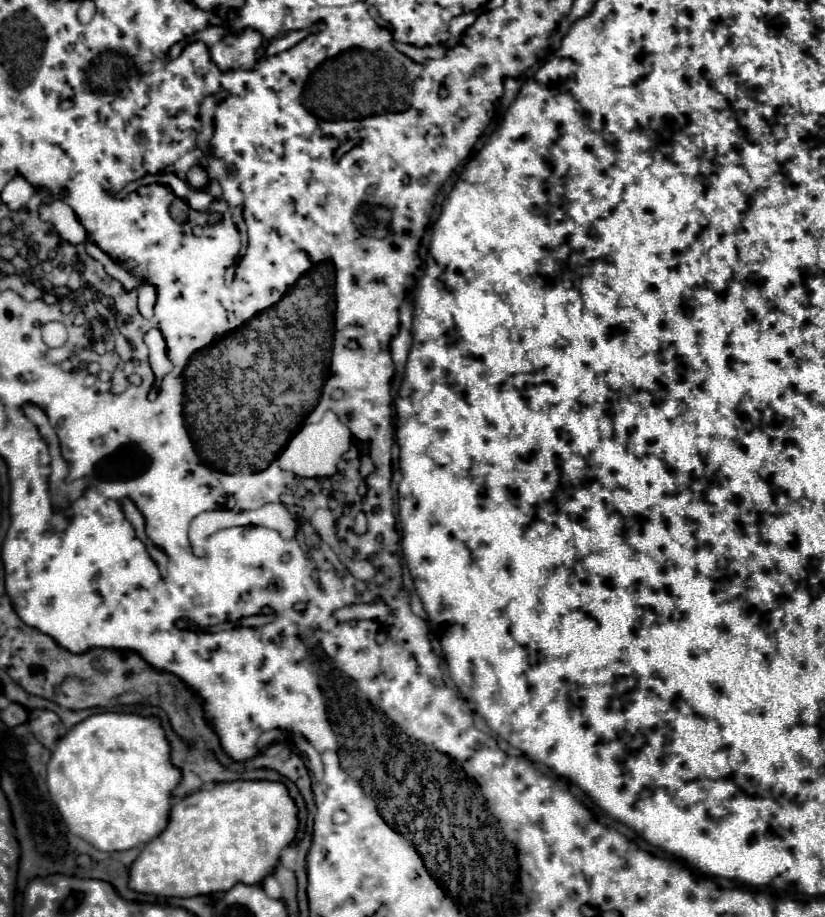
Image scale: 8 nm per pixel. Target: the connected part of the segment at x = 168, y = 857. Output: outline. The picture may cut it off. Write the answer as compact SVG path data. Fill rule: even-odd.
M230 781L216 783L208 789L190 793L172 805L170 823L156 839L144 845L140 857L130 871L130 889L160 897L196 897L216 891L228 891L238 881L256 885L268 877L284 847L288 847L298 831L298 807L284 783L276 781Z

